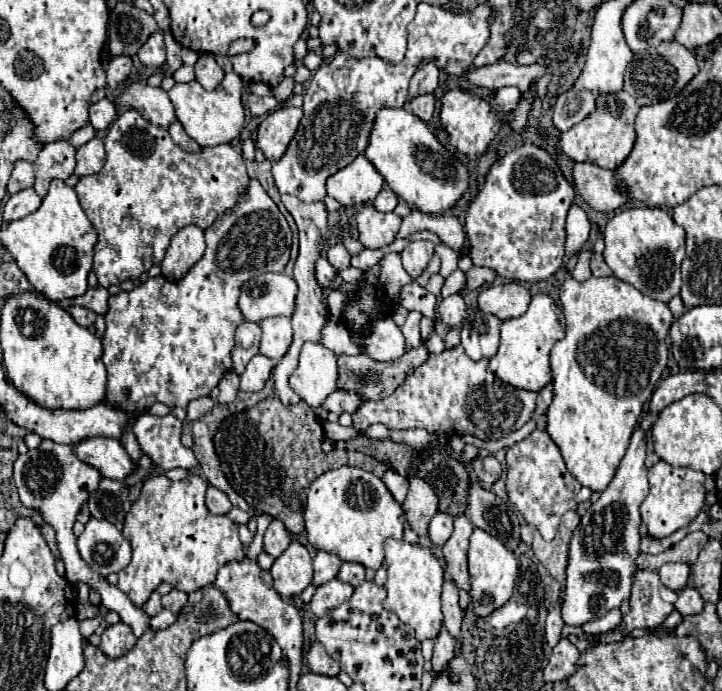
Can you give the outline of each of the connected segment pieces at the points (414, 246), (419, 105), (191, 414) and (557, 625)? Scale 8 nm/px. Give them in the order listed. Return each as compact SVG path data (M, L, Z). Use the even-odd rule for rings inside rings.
M410 241L408 247L400 253L404 269L410 277L420 277L428 267L430 259L434 257L434 243L432 241Z
M424 93L424 95L414 97L408 107L410 107L410 111L412 111L414 115L418 115L422 121L430 121L430 119L432 119L432 113L434 113L434 103L436 103L434 95Z
M200 397L200 399L192 401L192 403L190 403L190 407L186 409L186 419L182 421L182 423L184 423L184 427L186 427L186 425L190 425L192 421L200 419L200 417L202 417L204 413L208 413L212 407L214 407L214 401L212 401L210 397Z
M560 603L548 613L545 621L545 642L550 646L556 646L556 643L560 641L560 633L562 633L562 627L564 627L564 621L560 617Z

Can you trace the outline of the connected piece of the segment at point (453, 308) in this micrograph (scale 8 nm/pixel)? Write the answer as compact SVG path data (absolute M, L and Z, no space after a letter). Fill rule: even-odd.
M460 293L456 295L450 295L450 297L444 297L436 309L438 313L438 319L448 325L448 327L460 327L462 325L462 319L466 315L466 303L462 299Z

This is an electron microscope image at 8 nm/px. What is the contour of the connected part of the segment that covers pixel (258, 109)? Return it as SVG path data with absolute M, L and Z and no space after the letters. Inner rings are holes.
M248 95L248 109L252 115L266 115L268 111L274 111L278 101L274 97L256 97Z

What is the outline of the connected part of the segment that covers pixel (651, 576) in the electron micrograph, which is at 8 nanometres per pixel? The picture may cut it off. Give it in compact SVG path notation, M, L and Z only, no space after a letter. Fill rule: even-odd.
M640 569L634 579L630 611L624 615L620 623L622 635L632 633L636 627L656 627L664 623L664 619L674 611L678 595L664 587L658 579L658 573Z

